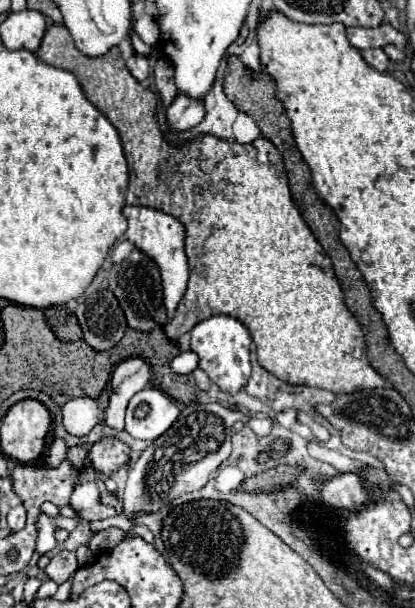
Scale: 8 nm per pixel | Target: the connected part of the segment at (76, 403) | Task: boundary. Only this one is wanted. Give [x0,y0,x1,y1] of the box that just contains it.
[62,397,104,437]

